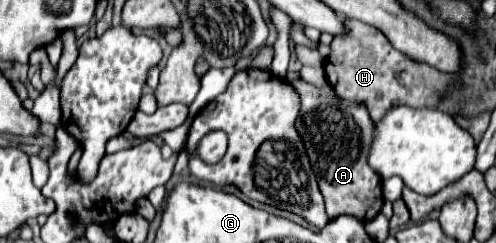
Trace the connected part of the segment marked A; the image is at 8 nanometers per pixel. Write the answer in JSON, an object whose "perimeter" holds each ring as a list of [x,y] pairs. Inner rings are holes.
{"perimeter":[[[294,80],[292,86],[302,96],[302,110],[298,118],[298,132],[304,138],[310,164],[318,178],[320,192],[326,202],[328,218],[340,214],[356,216],[360,222],[370,222],[382,208],[382,178],[370,170],[366,154],[370,154],[370,142],[374,138],[374,120],[362,102],[350,102],[338,98],[332,86],[316,88],[304,80]]]}

